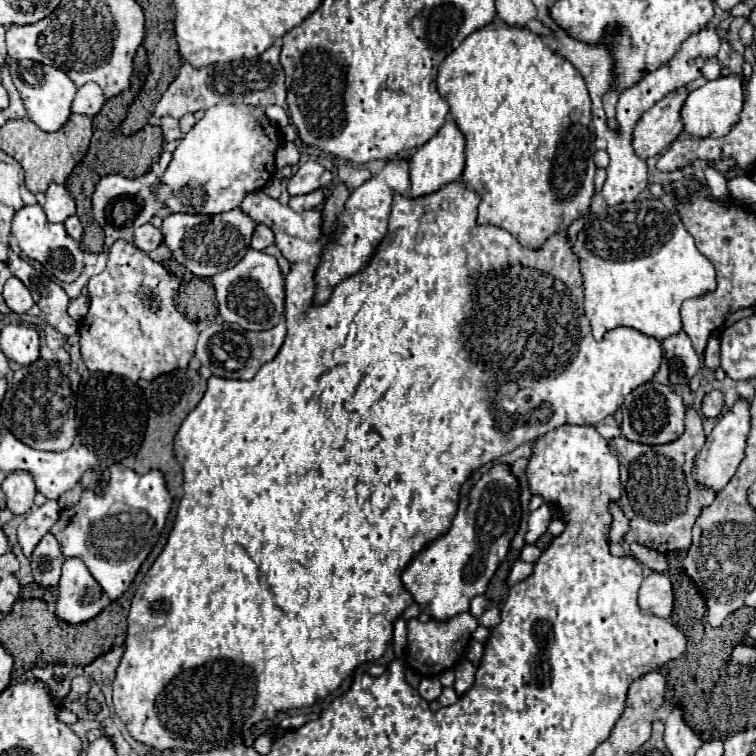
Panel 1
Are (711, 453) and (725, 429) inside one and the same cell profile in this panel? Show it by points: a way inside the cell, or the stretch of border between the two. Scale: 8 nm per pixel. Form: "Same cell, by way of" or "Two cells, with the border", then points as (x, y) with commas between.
Same cell, by way of (719, 439)

